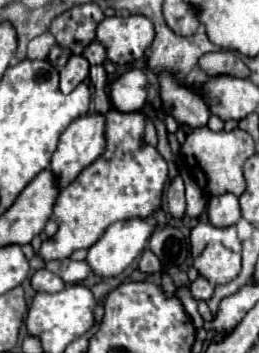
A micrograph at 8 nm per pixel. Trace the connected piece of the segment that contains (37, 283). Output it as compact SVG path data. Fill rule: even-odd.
M43 268L43 270L33 272L33 276L31 276L31 286L33 286L37 292L59 292L59 290L65 288L65 282L63 282L57 274L53 274L53 272L49 272L47 268Z

